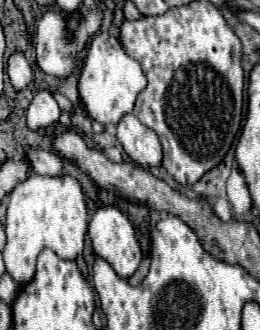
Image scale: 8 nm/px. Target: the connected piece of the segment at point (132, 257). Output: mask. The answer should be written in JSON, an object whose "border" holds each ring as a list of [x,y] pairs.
{"border":[[[112,205],[100,207],[90,219],[88,237],[92,241],[94,253],[98,257],[102,257],[104,261],[108,261],[120,279],[128,279],[134,275],[134,271],[138,269],[138,265],[142,261],[142,249],[138,245],[138,239],[136,239],[136,233],[134,233],[130,219],[120,209],[112,207]]]}

